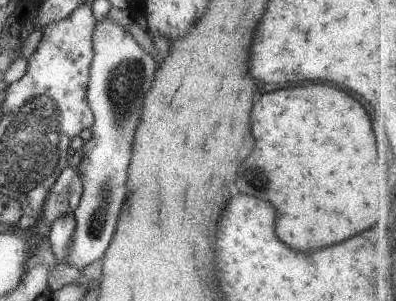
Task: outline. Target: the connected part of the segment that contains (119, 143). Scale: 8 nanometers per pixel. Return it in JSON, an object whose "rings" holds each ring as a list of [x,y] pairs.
{"rings":[[[108,17],[93,32],[93,59],[87,84],[87,102],[94,115],[91,139],[82,147],[79,175],[83,190],[73,216],[75,232],[67,252],[67,265],[83,270],[101,260],[115,234],[119,214],[127,199],[128,167],[143,96],[155,80],[155,60],[125,28]]]}

